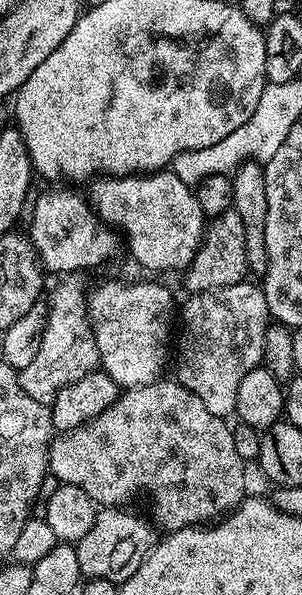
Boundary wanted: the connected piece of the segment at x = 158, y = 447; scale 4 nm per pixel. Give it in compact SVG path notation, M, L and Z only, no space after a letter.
M161 378L152 385L121 391L102 414L80 428L59 433L48 448L48 471L53 477L57 476L60 484L73 484L78 490L86 490L100 506L124 506L135 496L148 496L152 503L151 519L155 527L165 533L204 526L237 508L246 496L246 462L238 458L228 423L225 417L210 414L210 410L202 406L202 398L186 390L186 386L172 378Z

